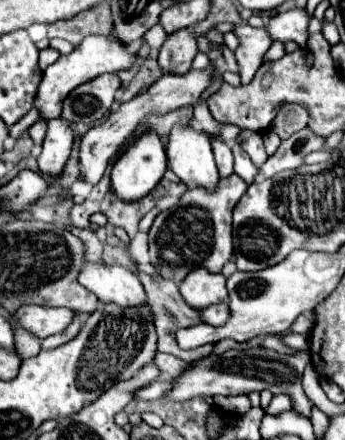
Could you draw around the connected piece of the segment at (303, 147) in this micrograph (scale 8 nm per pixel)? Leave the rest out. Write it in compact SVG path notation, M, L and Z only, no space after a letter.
M308 127L294 133L292 137L288 137L286 141L282 141L282 145L278 147L278 151L268 157L268 161L260 167L260 171L264 173L264 177L272 177L280 171L286 169L296 169L302 165L302 159L312 153L318 151L324 145L324 139L314 135Z

